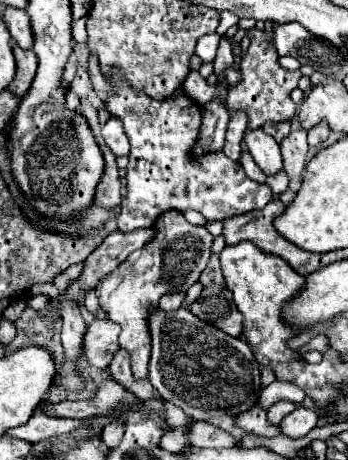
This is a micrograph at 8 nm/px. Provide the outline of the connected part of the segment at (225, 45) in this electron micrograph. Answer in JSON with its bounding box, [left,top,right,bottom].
[213,36,235,82]

